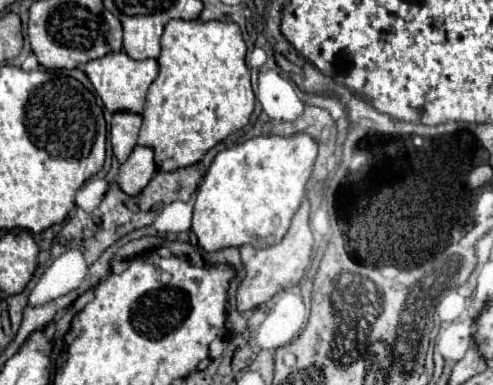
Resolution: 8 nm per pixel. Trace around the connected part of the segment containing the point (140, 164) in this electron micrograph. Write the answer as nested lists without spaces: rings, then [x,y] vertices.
[[[136,146],[134,152],[128,156],[128,160],[120,166],[118,186],[122,188],[124,194],[138,196],[154,174],[156,174],[156,164],[152,150]]]

